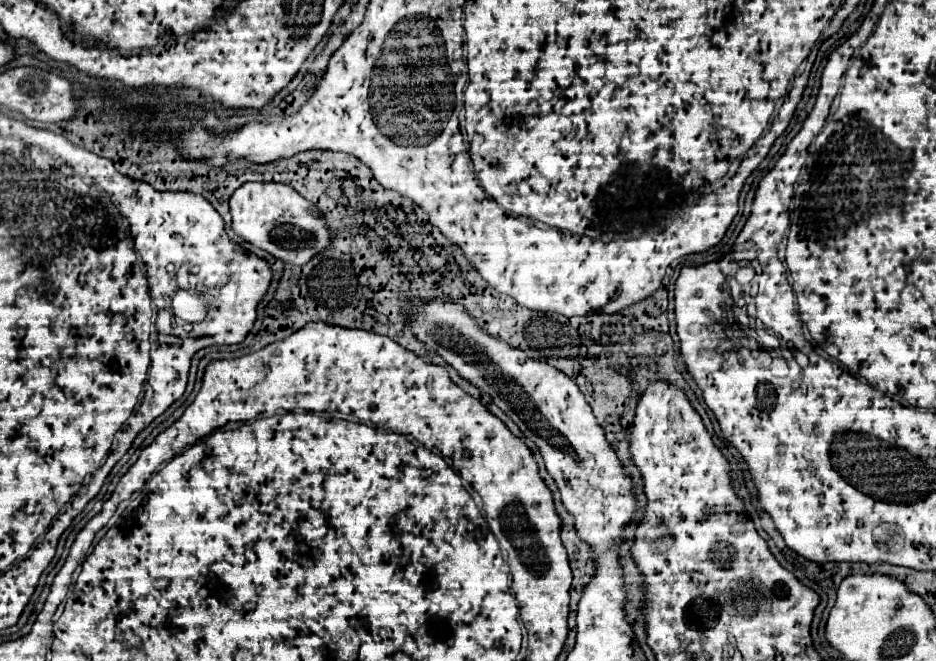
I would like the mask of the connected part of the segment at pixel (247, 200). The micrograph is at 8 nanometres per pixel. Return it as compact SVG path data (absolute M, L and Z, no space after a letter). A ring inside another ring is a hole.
M246 182L230 198L230 212L232 230L246 242L270 252L278 260L304 266L310 262L310 258L330 246L332 232L322 212L286 184Z

